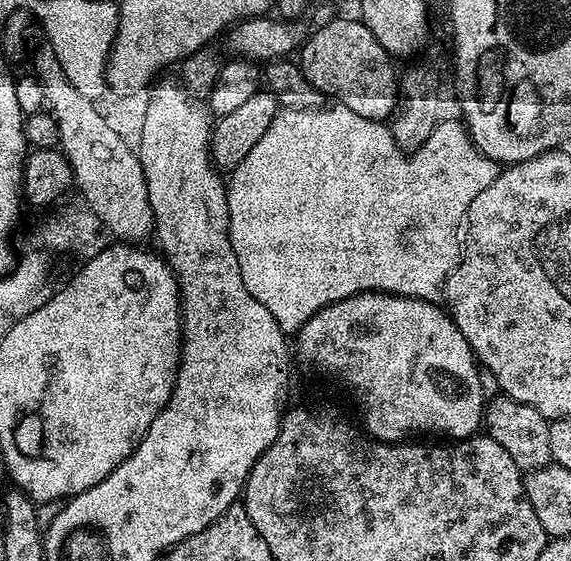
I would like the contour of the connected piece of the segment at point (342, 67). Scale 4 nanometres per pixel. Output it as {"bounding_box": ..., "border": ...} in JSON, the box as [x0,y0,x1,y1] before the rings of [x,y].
{"bounding_box":[298,16,398,122],"border":[[[336,16],[316,28],[320,30],[313,29],[298,51],[298,65],[310,85],[324,96],[358,112],[358,116],[384,122],[398,109],[398,70],[392,67],[393,55],[378,44],[374,32],[352,18]]]}

